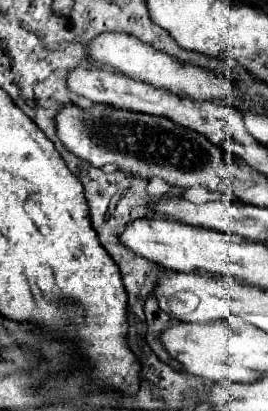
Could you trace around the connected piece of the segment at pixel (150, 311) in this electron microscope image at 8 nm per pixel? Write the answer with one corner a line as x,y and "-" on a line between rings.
149,296
147,298
147,302
145,302
145,306
143,306
143,310
145,310
145,318
147,318
147,342
149,342
149,346
151,346
151,350
163,360
163,362
167,362
167,364
171,364
175,370
183,370
173,358
169,358
167,356
167,352
163,350
163,346
161,346
161,342
159,342
159,332
161,330
165,330
167,326
169,326
169,322
171,322
171,318
157,306
157,302
155,302
155,298
153,296

